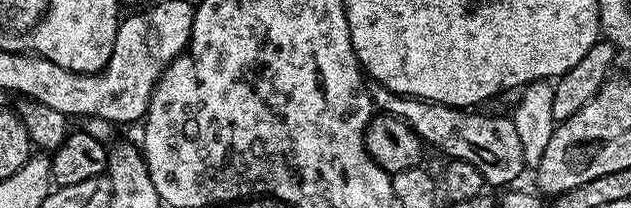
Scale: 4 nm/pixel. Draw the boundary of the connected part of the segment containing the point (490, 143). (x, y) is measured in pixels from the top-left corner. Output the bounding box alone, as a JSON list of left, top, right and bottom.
[369,83,525,186]

